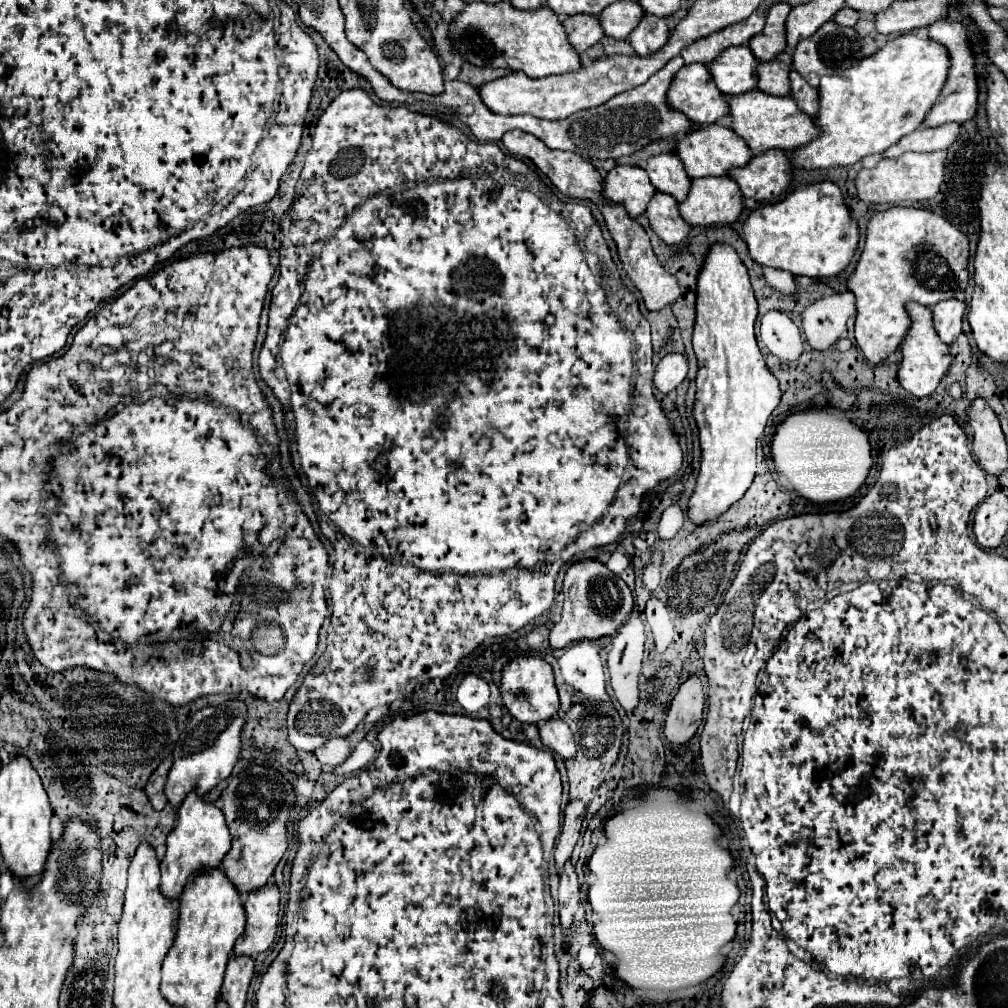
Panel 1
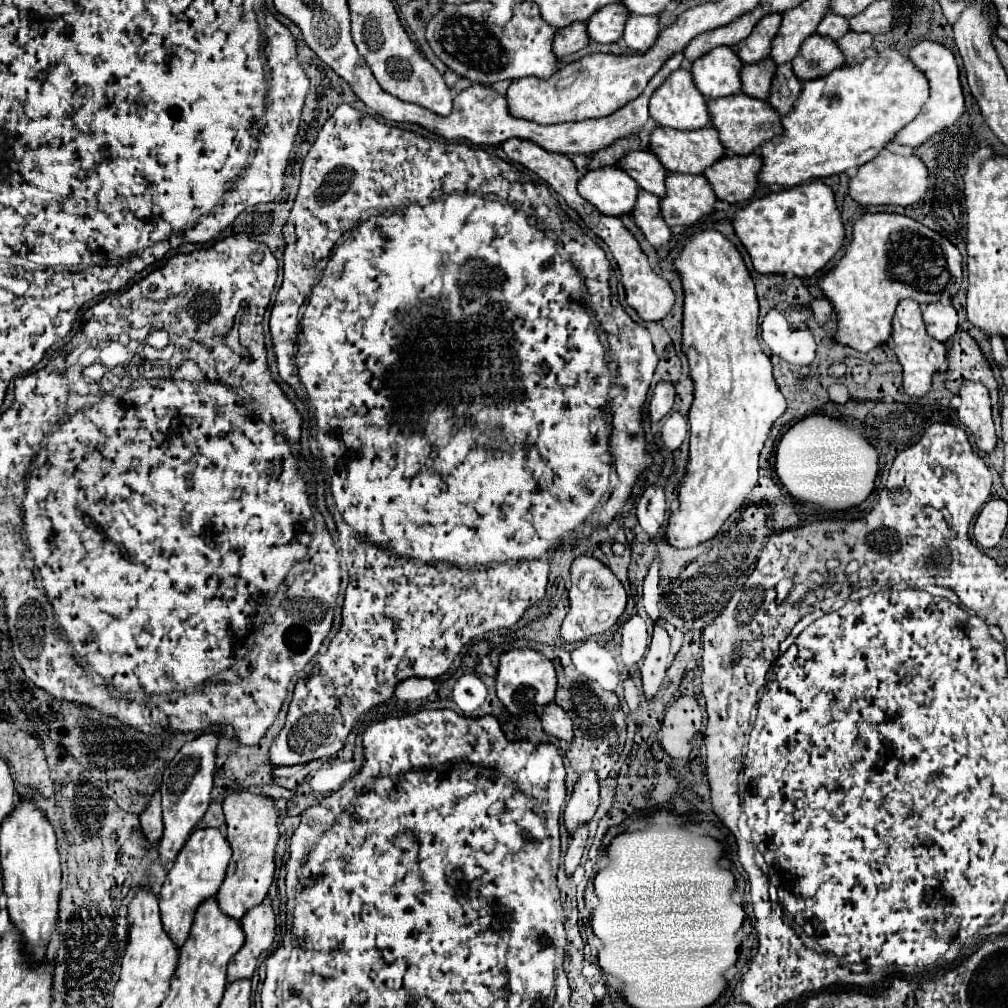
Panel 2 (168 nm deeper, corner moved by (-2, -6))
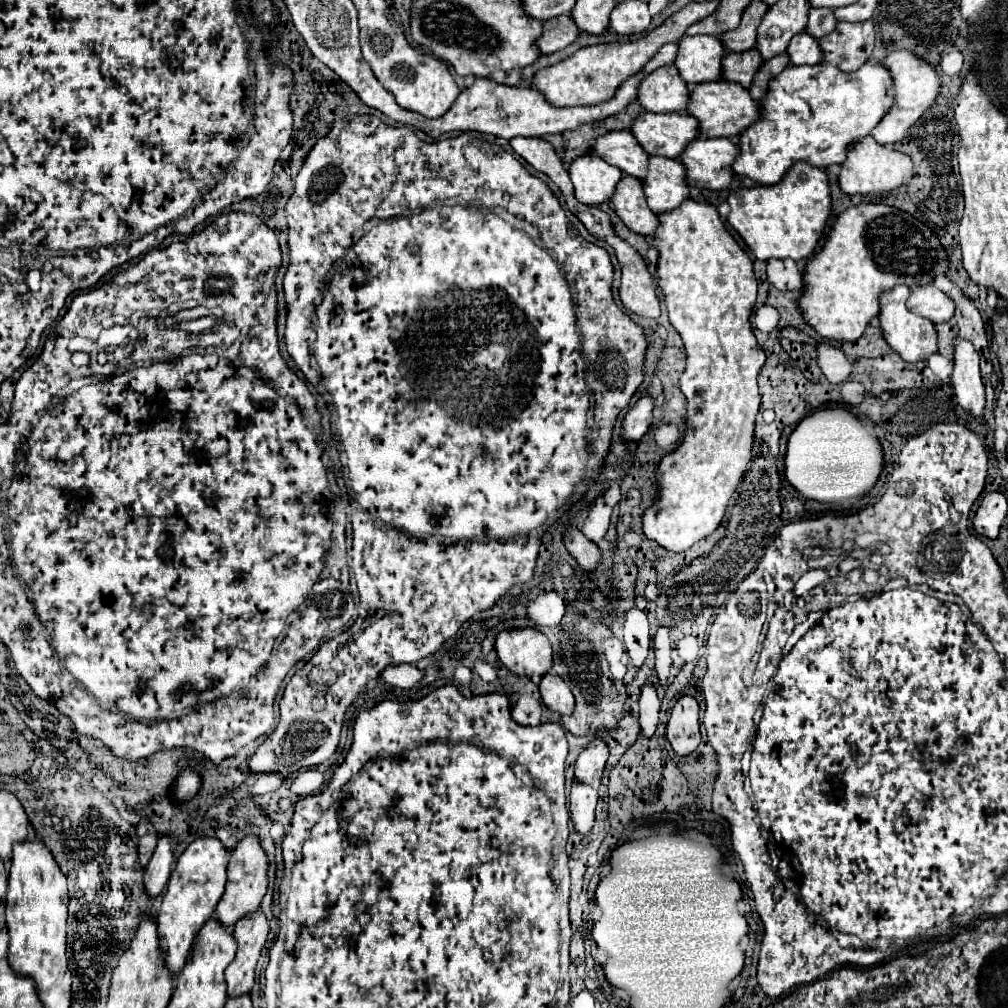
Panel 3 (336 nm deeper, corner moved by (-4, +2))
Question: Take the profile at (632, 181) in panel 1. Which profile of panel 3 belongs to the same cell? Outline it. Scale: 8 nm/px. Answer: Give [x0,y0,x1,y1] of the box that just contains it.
[568,154,622,206]

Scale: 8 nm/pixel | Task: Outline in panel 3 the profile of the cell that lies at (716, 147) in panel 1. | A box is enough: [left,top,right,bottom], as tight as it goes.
[632,112,698,158]

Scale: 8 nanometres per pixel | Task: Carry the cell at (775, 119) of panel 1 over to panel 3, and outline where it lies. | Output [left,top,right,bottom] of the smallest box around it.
[688,80,760,140]

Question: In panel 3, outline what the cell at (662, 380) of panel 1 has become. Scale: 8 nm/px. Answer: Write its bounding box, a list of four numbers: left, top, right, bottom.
[622,396,654,442]

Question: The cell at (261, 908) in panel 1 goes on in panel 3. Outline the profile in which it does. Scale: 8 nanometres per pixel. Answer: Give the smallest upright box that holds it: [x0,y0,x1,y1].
[226,910,270,996]

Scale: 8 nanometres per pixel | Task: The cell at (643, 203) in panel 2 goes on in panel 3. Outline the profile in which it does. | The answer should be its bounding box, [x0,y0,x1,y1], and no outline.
[610,176,660,236]

